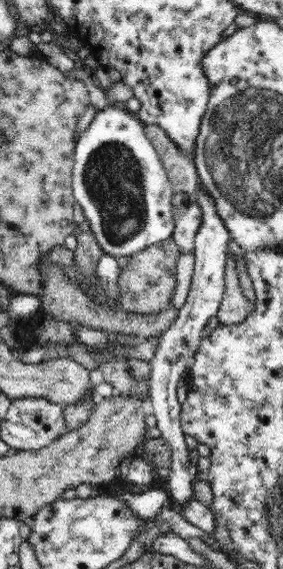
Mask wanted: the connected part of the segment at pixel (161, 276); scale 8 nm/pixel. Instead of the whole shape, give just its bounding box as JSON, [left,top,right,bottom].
[115,240,181,315]

